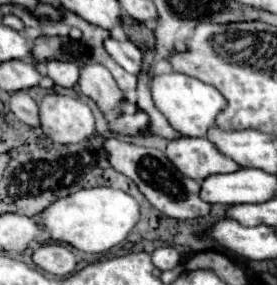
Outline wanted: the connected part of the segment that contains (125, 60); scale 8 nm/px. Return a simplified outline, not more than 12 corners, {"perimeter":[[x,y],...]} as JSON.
{"perimeter":[[105,41],[107,53],[131,75],[139,75],[143,53],[131,41]]}

